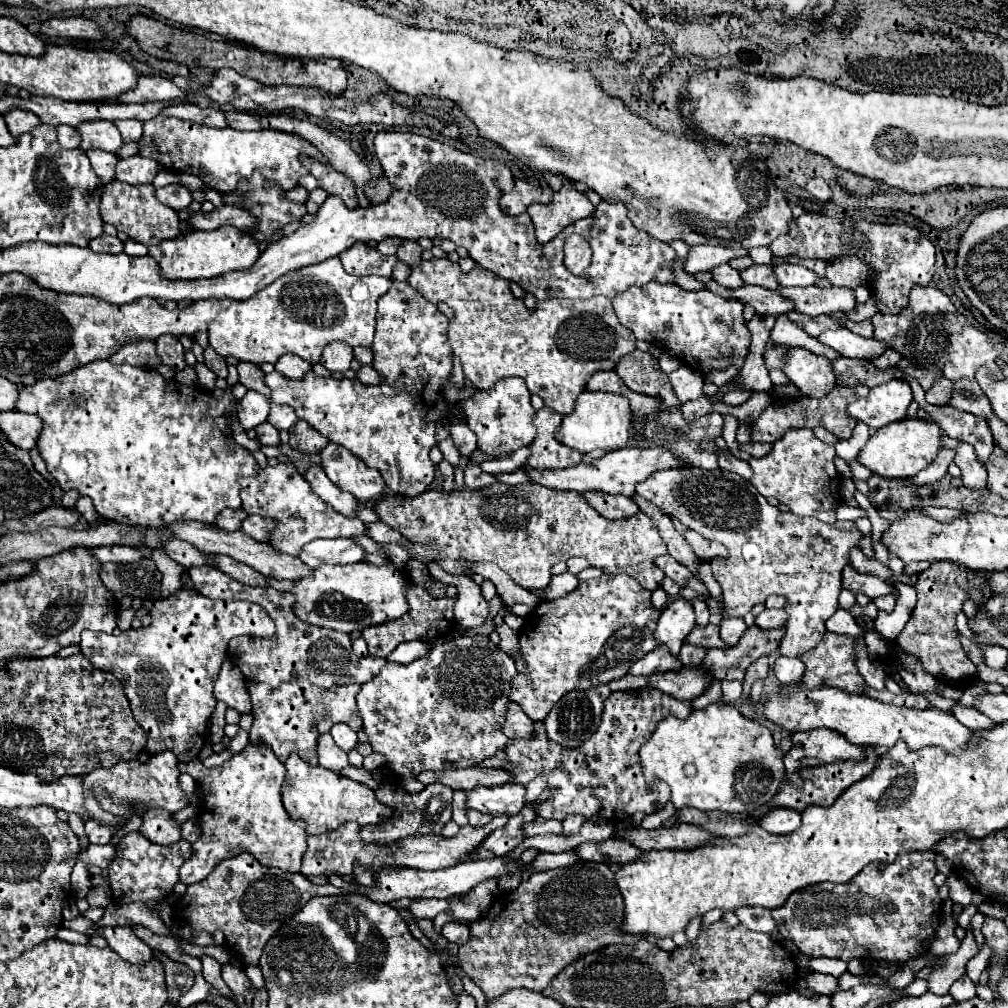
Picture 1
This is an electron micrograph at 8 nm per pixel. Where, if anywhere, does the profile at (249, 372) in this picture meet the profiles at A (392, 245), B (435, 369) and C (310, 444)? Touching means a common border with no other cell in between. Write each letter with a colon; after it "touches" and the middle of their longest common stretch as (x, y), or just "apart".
A: apart
B: touches (266, 385)
C: apart

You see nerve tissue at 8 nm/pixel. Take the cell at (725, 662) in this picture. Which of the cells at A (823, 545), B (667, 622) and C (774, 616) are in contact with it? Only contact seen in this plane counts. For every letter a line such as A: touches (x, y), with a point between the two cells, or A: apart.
A: touches (781, 638)
B: apart
C: touches (767, 629)

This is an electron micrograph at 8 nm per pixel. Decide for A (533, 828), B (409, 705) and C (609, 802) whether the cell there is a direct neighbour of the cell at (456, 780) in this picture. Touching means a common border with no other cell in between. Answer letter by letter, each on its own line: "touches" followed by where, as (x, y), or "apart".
A: apart
B: touches (443, 769)
C: touches (500, 766)

